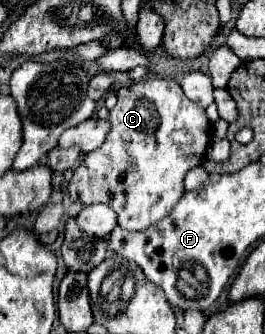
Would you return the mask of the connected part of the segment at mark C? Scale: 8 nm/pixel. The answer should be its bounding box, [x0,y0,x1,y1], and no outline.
[68,78,210,232]

